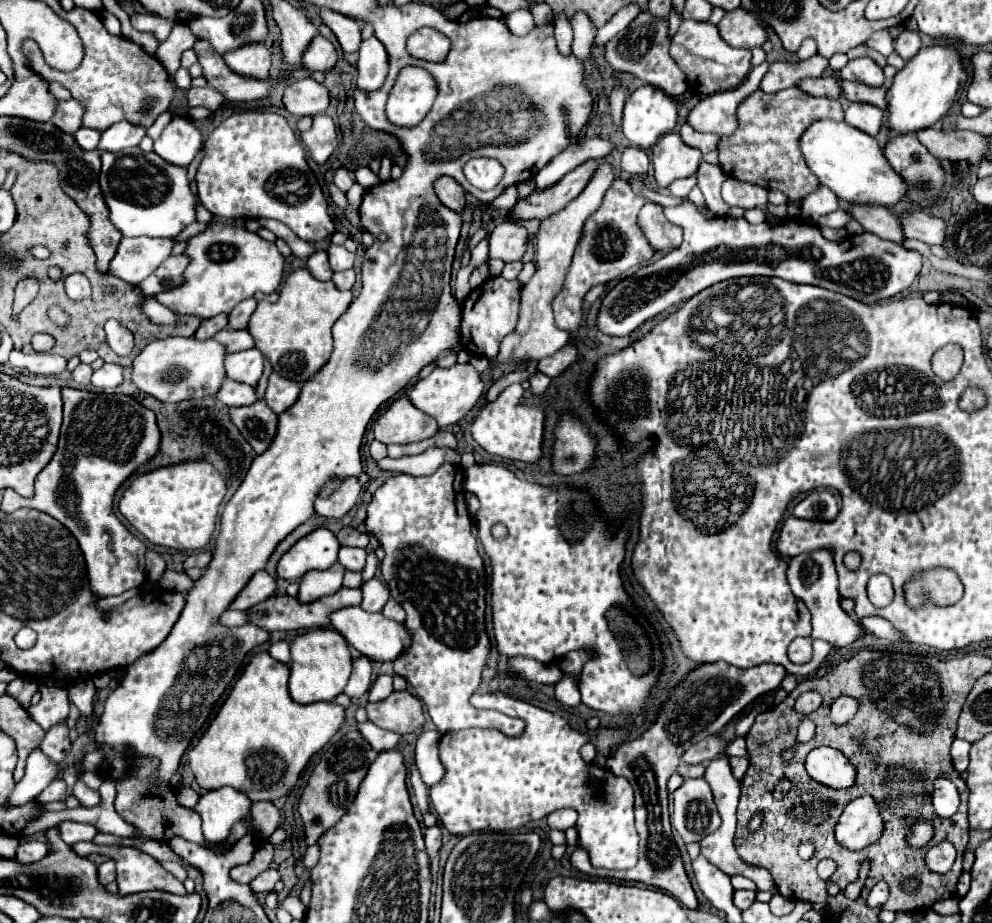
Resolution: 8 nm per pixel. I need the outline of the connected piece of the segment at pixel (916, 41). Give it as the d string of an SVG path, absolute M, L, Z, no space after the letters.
M903 30L895 40L895 52L899 52L903 60L911 60L919 52L919 48L921 48L921 38L917 32Z

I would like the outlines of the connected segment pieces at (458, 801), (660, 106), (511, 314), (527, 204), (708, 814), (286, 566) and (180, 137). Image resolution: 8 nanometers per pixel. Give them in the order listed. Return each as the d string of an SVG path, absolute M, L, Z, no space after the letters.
M503 692L493 694L473 694L471 704L475 708L491 708L507 716L515 716L525 720L525 734L521 738L507 738L501 736L497 730L461 730L461 732L447 732L441 736L441 762L447 770L443 782L431 788L431 804L441 820L441 824L451 834L471 834L479 830L495 830L507 832L523 826L525 822L539 820L547 816L551 810L559 808L573 808L579 812L579 820L575 827L579 830L579 842L587 848L591 864L595 868L609 868L609 870L625 870L637 864L637 850L639 850L639 834L633 824L633 788L625 778L617 778L617 790L611 786L611 776L607 770L583 762L579 748L581 744L589 742L589 736L573 730L559 714L541 710L533 704L523 700L515 700Z
M655 86L637 88L625 102L623 134L637 148L651 148L677 124L677 102Z
M503 276L485 280L479 288L471 290L463 302L463 320L461 320L461 346L467 352L495 358L499 350L499 342L513 332L517 324L517 304L519 304L519 288L517 280L509 282Z
M589 160L581 166L577 166L575 170L571 170L569 174L565 174L553 186L543 188L543 190L535 188L527 198L519 200L513 206L513 210L509 212L507 218L511 218L511 220L545 220L547 216L555 214L557 210L561 210L563 206L567 206L571 200L575 200L581 194L581 190L593 176L595 168L597 168L597 162Z
M703 778L685 780L673 792L671 826L679 832L685 844L701 842L721 826L721 816L715 808L711 788Z
M317 528L301 538L277 566L277 576L283 580L295 580L309 570L325 570L335 564L341 544L327 528Z
M169 108L171 124L163 130L163 134L155 140L155 152L175 166L189 166L201 148L201 132L195 128L191 118L185 118L185 110Z

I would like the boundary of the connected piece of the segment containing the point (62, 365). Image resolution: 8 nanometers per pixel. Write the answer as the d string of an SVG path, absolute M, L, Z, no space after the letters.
M11 350L9 362L15 368L27 368L33 374L61 374L67 368L65 358L53 354L41 354L41 352L23 354L19 350Z

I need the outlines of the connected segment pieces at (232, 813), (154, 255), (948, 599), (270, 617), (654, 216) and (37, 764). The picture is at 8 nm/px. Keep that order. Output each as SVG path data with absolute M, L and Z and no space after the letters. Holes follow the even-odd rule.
M221 788L203 794L193 808L203 820L203 836L209 844L223 844L229 836L229 830L235 822L235 816L245 816L243 820L251 824L249 818L251 800L234 788ZM211 796L211 798L209 798ZM235 806L235 808L233 808Z
M123 238L115 258L111 260L109 272L127 280L141 282L171 254L175 240L171 238Z
M933 568L927 572L919 572L915 578L906 582L905 599L911 607L918 607L926 600L952 605L961 600L963 584L949 568Z
M341 588L333 596L325 596L311 604L301 604L297 598L291 596L271 596L265 602L251 608L251 622L265 628L265 630L299 630L299 628L325 628L329 624L329 614L339 608L361 604L361 590L359 588Z
M645 202L645 206L639 212L637 224L641 228L641 232L645 234L645 238L649 240L649 246L655 252L667 252L673 250L681 244L683 240L683 230L675 224L671 224L665 216L663 216L663 208L659 204L653 202Z
M35 748L27 758L25 776L11 792L7 806L13 808L13 806L25 806L33 802L53 782L57 772L59 772L59 766L53 764L49 758L45 758L45 754L41 754L41 750Z

